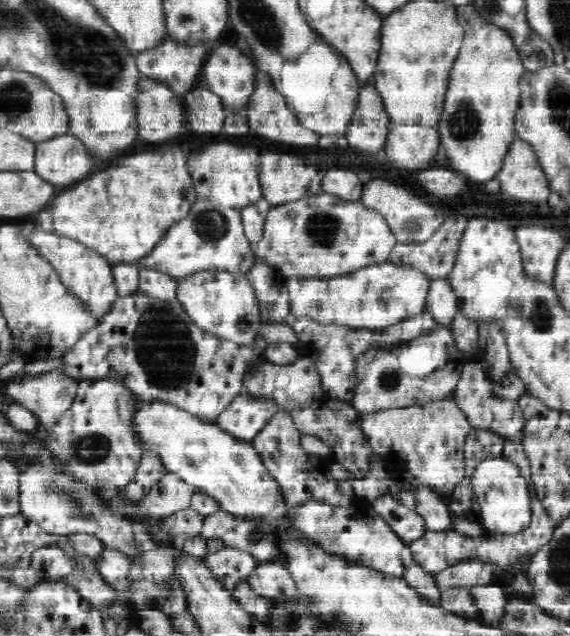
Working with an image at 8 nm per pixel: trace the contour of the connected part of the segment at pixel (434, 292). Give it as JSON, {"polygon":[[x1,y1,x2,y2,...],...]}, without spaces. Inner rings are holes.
{"polygon":[[435,279,430,283,425,311,434,317,436,323,449,326,453,321,455,314,459,313,458,297,451,288,451,281,444,279]]}

